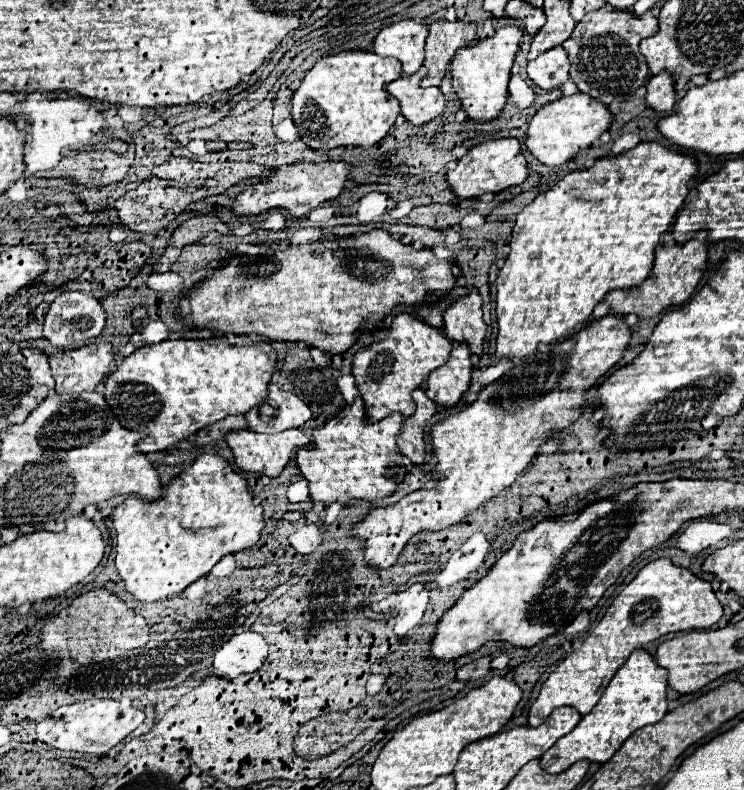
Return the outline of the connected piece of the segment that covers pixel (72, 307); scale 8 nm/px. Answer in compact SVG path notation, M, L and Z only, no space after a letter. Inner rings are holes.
M63 292L57 296L45 316L45 330L43 336L59 348L77 346L79 342L87 342L91 338L97 338L101 330L105 328L105 312L101 302L95 296L87 296L85 292Z

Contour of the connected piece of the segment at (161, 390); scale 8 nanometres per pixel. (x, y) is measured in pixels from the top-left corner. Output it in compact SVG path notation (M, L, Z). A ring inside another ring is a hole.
M163 340L159 344L149 344L137 348L129 358L125 358L115 372L105 380L105 398L113 408L117 420L143 436L153 440L139 440L137 449L145 454L167 450L173 444L189 438L201 428L215 424L231 414L245 414L253 406L261 404L269 394L269 382L277 364L277 352L271 344L261 342L255 346L235 346L221 344L217 340Z

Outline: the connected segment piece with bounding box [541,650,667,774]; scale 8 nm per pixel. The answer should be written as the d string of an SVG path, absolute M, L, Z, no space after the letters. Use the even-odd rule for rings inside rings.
M635 650L627 662L617 670L597 706L581 718L573 732L559 738L553 748L541 756L541 768L549 774L561 774L577 760L607 762L621 744L639 728L659 722L667 714L667 672L649 652Z

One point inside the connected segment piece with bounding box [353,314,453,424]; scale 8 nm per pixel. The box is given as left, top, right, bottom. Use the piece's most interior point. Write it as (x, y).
(386, 373)

